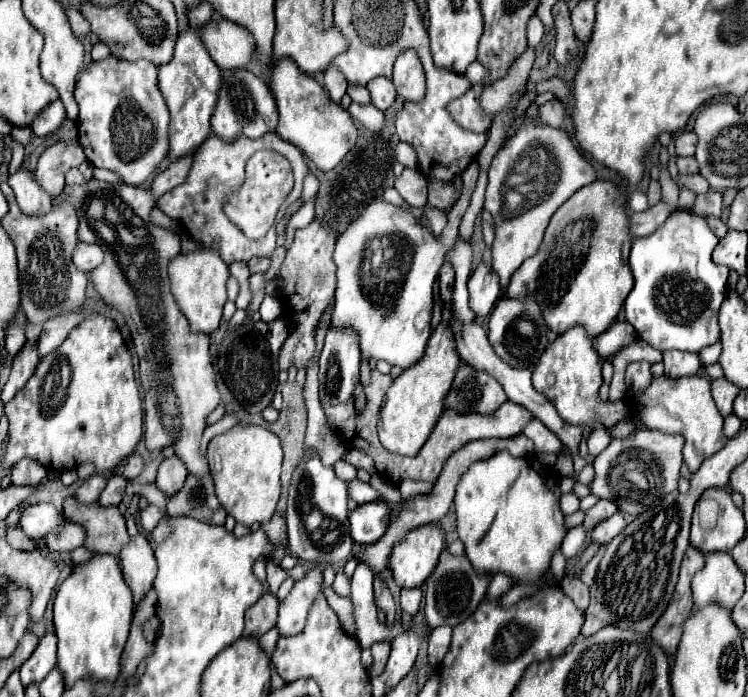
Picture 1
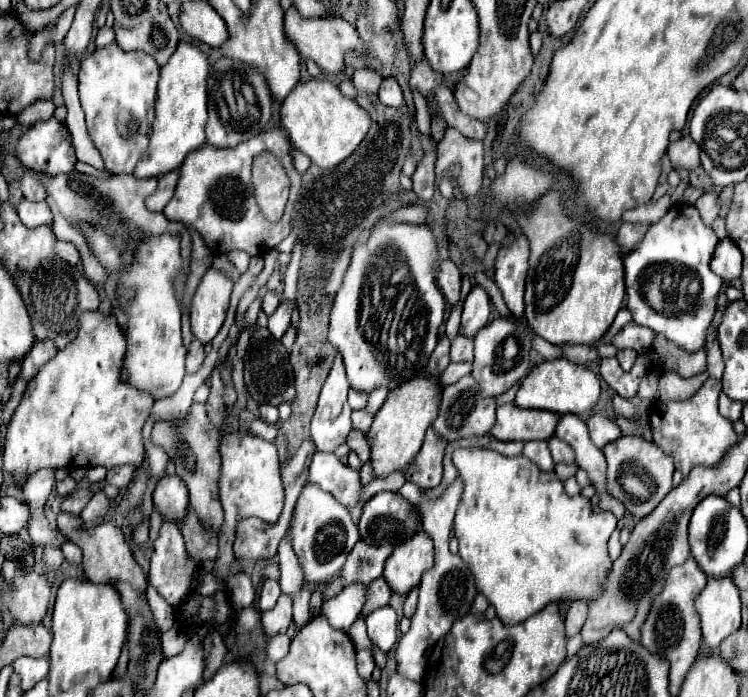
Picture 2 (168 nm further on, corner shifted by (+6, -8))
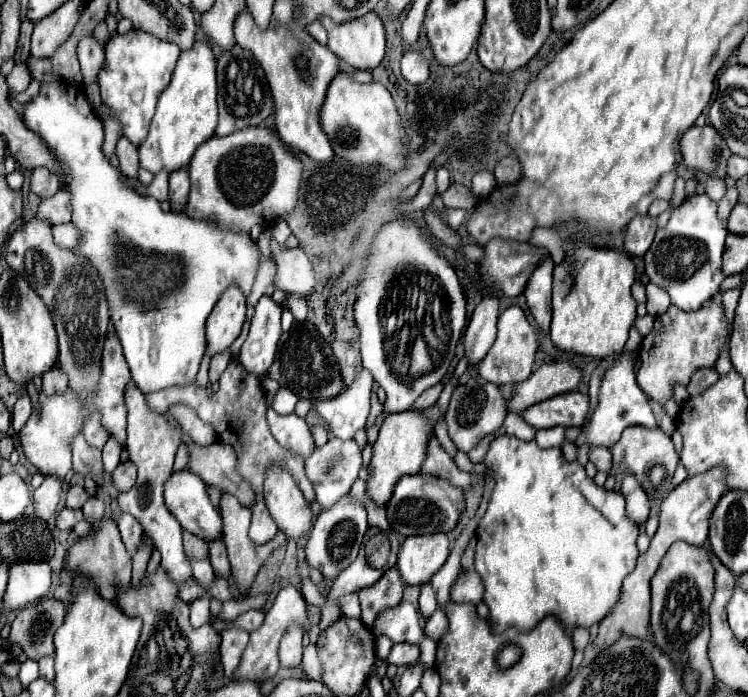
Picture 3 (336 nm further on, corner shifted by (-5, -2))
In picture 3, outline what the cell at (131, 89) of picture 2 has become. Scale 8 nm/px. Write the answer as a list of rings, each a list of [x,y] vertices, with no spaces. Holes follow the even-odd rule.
[[[129,30],[121,36],[115,34],[105,44],[105,62],[97,76],[101,100],[109,108],[111,116],[121,124],[123,136],[133,146],[141,146],[147,138],[151,120],[157,110],[157,100],[171,82],[179,54],[181,50],[175,44],[151,38],[151,34],[139,34],[139,30]]]

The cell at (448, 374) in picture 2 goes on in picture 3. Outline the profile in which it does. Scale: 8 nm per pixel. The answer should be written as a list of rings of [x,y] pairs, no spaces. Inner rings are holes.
[[[439,382],[439,384],[435,384],[431,390],[425,390],[419,398],[417,398],[417,402],[415,402],[415,410],[423,410],[423,408],[429,408],[429,406],[433,406],[435,404],[435,400],[439,398],[439,394],[441,394],[441,388],[443,388],[443,382]]]

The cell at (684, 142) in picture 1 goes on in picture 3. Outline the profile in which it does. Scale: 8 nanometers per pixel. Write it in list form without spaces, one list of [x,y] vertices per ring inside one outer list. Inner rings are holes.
[[[709,124],[701,128],[693,126],[681,136],[681,154],[689,170],[703,170],[705,174],[719,174],[725,178],[725,162],[731,152]]]

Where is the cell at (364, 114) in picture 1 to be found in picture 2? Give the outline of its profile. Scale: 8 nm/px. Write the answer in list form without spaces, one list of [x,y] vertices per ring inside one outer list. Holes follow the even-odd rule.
[[[356,68],[354,70],[354,78],[352,78],[356,90],[360,92],[374,92],[380,88],[380,82],[382,82],[382,76],[374,70],[366,70],[366,68]]]

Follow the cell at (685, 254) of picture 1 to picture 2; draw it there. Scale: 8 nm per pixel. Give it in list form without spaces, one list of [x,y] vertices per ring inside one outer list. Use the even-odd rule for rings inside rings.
[[[674,204],[654,222],[644,240],[624,256],[628,310],[634,322],[664,334],[670,342],[696,352],[704,346],[706,328],[716,312],[722,278],[710,270],[718,238],[690,204]]]

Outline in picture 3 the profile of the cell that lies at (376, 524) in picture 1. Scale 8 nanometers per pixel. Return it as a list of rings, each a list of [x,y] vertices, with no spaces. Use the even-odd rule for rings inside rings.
[[[415,474],[399,478],[385,508],[391,530],[399,536],[423,536],[435,532],[447,534],[457,526],[457,520],[465,510],[465,496],[461,490],[447,486],[441,478],[423,478],[423,474]]]

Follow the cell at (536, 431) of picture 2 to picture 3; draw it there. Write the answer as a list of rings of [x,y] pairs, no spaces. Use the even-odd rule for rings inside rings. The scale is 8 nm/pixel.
[[[571,392],[555,396],[551,400],[537,402],[521,412],[523,420],[533,428],[553,428],[553,426],[581,426],[589,410],[589,398],[581,392]]]

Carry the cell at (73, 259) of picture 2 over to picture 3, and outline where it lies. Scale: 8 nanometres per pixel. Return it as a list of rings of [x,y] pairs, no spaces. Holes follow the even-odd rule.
[[[59,224],[59,226],[53,226],[53,238],[57,246],[73,250],[79,242],[79,232],[73,224]]]

